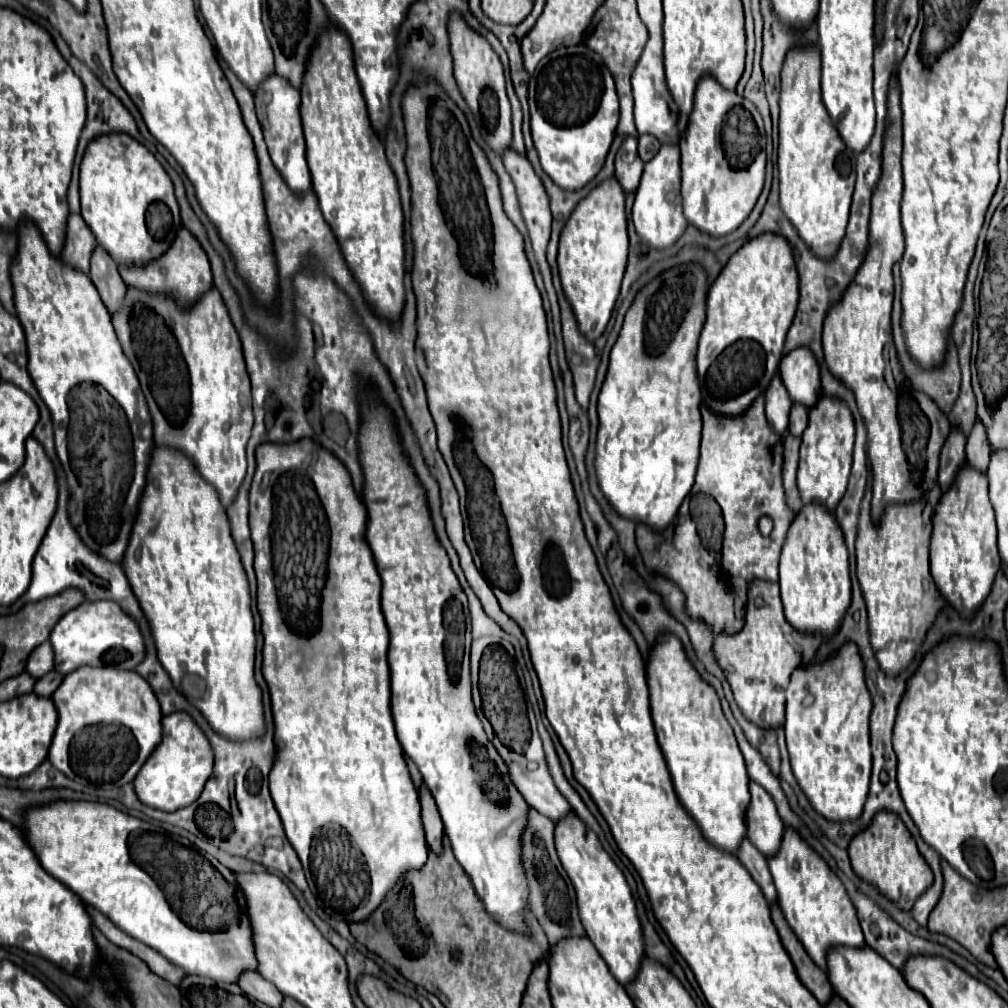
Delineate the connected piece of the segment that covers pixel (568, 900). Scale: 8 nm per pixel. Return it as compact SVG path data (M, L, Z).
M529 807L527 813L527 827L521 835L521 857L523 857L523 873L529 889L529 905L543 927L545 935L549 937L549 943L557 943L559 939L573 937L573 935L585 935L585 929L579 919L577 901L575 901L575 889L561 867L561 861L555 851L553 843L553 821L541 815L537 809Z

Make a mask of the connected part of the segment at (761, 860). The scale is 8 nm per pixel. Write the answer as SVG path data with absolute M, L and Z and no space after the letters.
M747 839L741 841L741 845L737 849L737 857L745 865L745 869L751 873L751 877L757 881L757 885L765 893L767 901L773 903L777 899L777 891L775 891L775 885L773 885L773 879L771 879L771 873L767 867L767 859Z

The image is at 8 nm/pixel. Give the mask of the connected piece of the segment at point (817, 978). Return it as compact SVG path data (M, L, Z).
M777 901L771 905L771 917L773 917L773 923L775 923L777 931L779 931L781 943L787 949L787 953L789 953L795 969L797 969L799 979L803 981L803 985L809 991L813 991L813 995L819 999L821 1005L827 1003L827 999L833 995L833 987L829 983L825 971L821 971L821 967L817 967L815 963L811 963L807 951L803 951L803 945L793 935L793 931L787 925L787 921L783 919L783 911L781 911L781 907L779 907Z

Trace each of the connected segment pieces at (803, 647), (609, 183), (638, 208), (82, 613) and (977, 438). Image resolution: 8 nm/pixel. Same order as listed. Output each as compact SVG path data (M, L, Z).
M753 579L749 583L745 627L739 633L719 633L713 649L731 685L735 701L747 719L753 719L753 723L759 723L761 727L777 729L785 721L784 691L789 684L789 675L803 663L801 651L807 651L807 661L811 661L819 645L819 635L801 633L787 623L779 597L779 583Z
M615 177L605 179L577 203L559 239L559 275L565 295L575 311L579 329L587 339L597 339L613 313L629 251L625 191Z
M665 143L659 153L645 163L643 177L637 187L635 205L633 205L633 223L643 243L655 249L663 249L673 245L685 231L687 219L683 215L683 199L681 199L681 167L679 167L679 145Z
M85 601L55 625L51 633L51 645L55 651L55 671L67 675L77 667L115 667L135 669L145 659L145 643L139 625L127 615L115 601Z
M975 419L975 425L969 433L967 447L965 447L967 461L971 465L975 465L977 469L985 471L987 463L989 463L989 453L991 453L991 447L989 447L989 441L987 441L987 429L979 419Z

